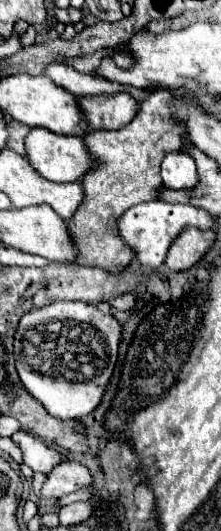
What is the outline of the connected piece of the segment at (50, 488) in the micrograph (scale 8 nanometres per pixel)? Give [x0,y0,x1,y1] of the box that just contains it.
[41,461,91,499]

